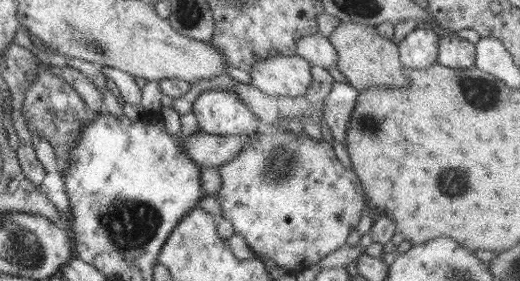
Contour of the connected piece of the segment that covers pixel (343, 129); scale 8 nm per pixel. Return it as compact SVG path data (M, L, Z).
M333 83L331 93L325 101L325 122L335 139L347 149L347 128L358 91L345 83Z

